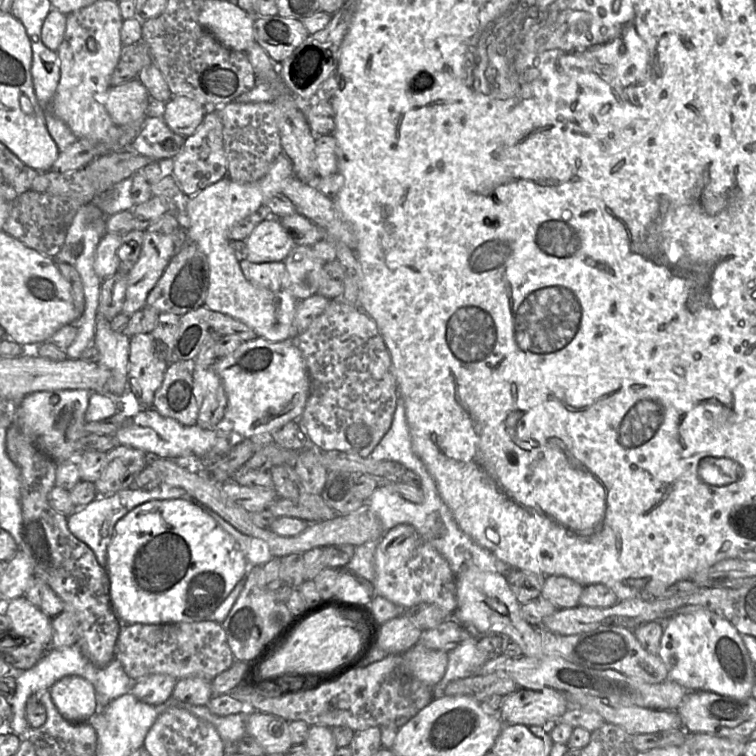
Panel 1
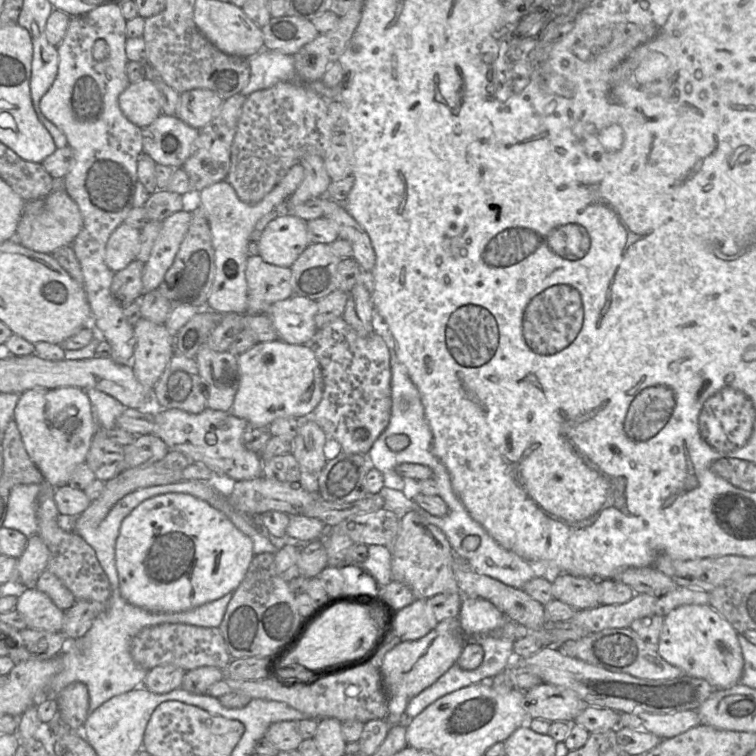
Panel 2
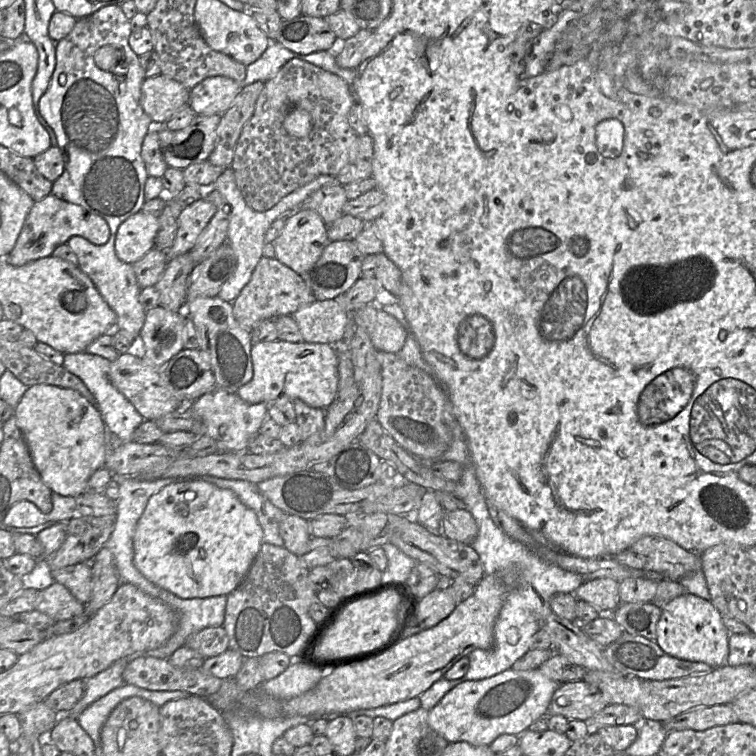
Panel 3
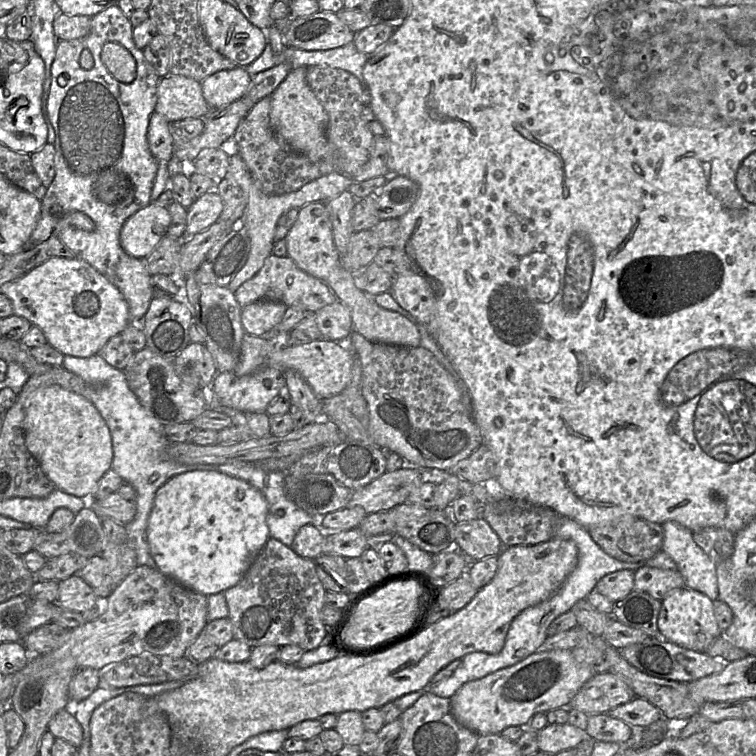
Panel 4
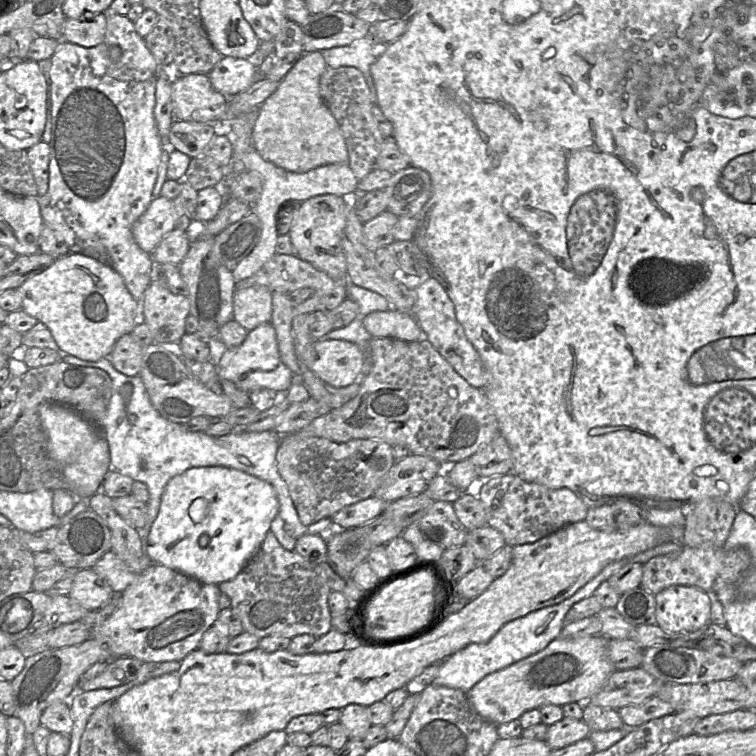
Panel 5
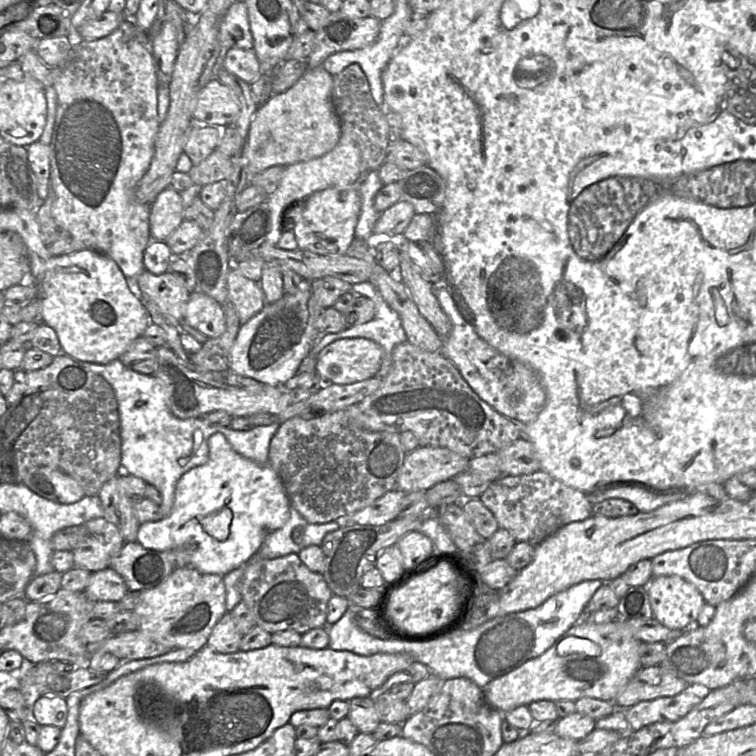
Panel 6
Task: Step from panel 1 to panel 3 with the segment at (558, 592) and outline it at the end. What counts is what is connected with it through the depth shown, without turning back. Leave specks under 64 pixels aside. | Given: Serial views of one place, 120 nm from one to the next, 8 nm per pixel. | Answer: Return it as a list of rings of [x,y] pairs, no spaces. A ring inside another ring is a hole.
[[[611,578],[586,580],[574,592],[578,600],[596,607],[602,614],[612,613],[621,603],[619,582]]]

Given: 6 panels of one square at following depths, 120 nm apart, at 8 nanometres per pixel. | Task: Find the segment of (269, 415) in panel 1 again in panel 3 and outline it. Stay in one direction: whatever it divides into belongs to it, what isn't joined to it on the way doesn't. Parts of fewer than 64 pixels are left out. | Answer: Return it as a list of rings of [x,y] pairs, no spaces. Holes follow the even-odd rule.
[[[261,341],[251,347],[253,375],[236,394],[250,404],[271,404],[281,396],[300,399],[314,408],[326,409],[338,391],[338,355],[332,344]]]

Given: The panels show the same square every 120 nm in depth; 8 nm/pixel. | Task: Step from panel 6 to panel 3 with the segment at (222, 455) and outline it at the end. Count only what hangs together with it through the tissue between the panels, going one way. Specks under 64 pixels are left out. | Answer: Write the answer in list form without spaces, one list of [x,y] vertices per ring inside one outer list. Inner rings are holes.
[[[201,479],[180,481],[153,494],[133,537],[133,564],[150,582],[182,599],[228,595],[244,579],[261,545],[263,531],[253,510],[228,489]]]

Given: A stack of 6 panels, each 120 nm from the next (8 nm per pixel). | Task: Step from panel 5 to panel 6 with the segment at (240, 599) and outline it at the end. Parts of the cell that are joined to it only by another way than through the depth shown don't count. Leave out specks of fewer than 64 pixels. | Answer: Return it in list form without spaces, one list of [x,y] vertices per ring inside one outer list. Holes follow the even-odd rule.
[[[291,553],[274,559],[254,556],[244,565],[240,592],[242,602],[253,614],[255,626],[271,634],[293,630],[302,635],[327,626],[327,608],[332,591],[322,573],[311,571],[298,554]]]

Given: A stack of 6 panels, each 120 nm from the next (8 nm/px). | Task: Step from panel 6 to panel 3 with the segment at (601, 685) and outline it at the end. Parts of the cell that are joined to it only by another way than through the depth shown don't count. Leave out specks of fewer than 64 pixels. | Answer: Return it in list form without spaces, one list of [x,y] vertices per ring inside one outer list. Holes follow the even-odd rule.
[[[538,668],[505,670],[482,680],[460,683],[428,712],[428,724],[448,743],[468,742],[489,746],[498,736],[520,736],[538,718],[547,715],[548,707],[559,683],[546,677]]]

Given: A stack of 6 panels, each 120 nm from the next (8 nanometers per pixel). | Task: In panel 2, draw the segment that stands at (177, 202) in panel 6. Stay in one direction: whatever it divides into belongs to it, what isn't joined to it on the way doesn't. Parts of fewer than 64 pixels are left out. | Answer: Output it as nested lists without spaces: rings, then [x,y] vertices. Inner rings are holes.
[[[120,224],[109,237],[105,250],[105,263],[114,273],[132,263],[140,250],[140,229]]]

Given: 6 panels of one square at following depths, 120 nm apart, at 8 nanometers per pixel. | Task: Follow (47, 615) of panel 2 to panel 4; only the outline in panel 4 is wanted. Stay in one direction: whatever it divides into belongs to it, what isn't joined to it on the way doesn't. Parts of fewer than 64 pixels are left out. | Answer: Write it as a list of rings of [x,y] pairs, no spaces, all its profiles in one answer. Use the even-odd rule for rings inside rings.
[[[79,575],[59,581],[56,603],[63,609],[84,613],[99,604],[93,589]]]

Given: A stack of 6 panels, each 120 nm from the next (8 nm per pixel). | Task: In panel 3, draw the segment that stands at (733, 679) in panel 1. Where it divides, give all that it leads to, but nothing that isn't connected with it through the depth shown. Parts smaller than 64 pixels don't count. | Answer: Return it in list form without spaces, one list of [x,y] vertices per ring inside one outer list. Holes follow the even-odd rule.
[[[683,593],[662,607],[655,641],[670,656],[704,662],[714,669],[727,664],[729,634],[723,624],[722,615],[711,601],[691,593]]]

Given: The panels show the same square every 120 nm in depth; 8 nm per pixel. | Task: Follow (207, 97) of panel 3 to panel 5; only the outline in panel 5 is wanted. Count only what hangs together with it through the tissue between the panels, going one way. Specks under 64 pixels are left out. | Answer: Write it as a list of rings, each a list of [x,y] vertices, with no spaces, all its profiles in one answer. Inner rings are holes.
[[[223,56],[208,76],[217,91],[226,97],[233,97],[257,81],[257,70],[258,67],[248,58]]]

